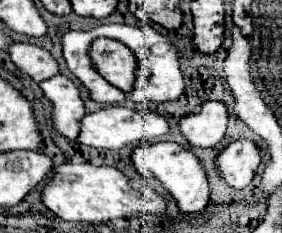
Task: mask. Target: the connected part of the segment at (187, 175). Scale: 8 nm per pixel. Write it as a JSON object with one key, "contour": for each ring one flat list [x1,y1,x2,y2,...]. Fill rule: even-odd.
{"contour":[[154,143,154,145,140,145,132,151,132,161,138,173,152,173,162,187,172,195,178,203,180,213,198,213,210,203,210,189,206,181,206,173,194,153,178,143]]}

